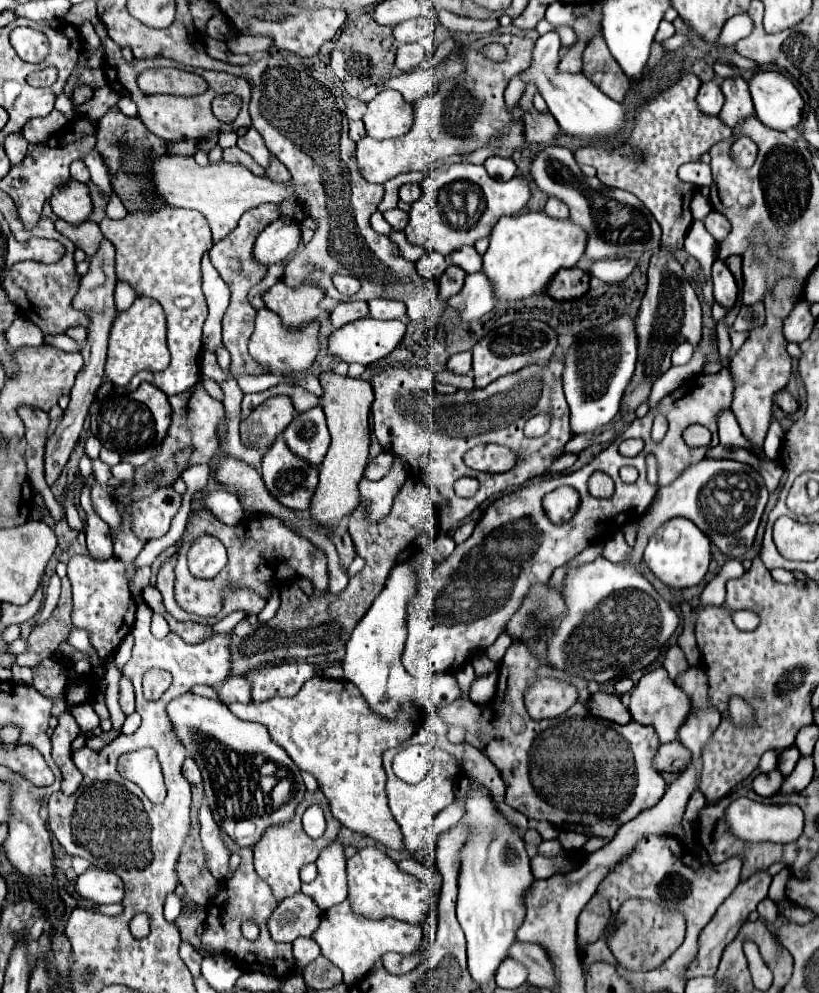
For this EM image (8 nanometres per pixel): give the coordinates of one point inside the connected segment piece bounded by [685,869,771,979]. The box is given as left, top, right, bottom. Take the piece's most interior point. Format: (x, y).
(722, 929)

